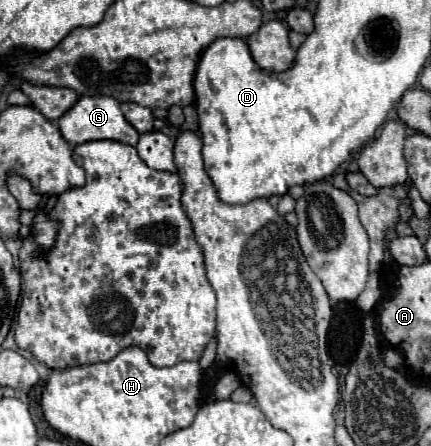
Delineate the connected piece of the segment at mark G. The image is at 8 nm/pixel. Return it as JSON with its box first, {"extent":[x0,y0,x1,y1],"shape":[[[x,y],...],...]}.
{"extent":[58,97,140,147],"shape":[[[78,97],[78,101],[72,105],[72,109],[68,109],[60,119],[58,119],[58,127],[62,131],[62,137],[66,137],[66,141],[76,147],[88,141],[118,141],[118,143],[126,143],[136,147],[140,133],[126,121],[124,113],[120,111],[120,103],[114,97]]]}

